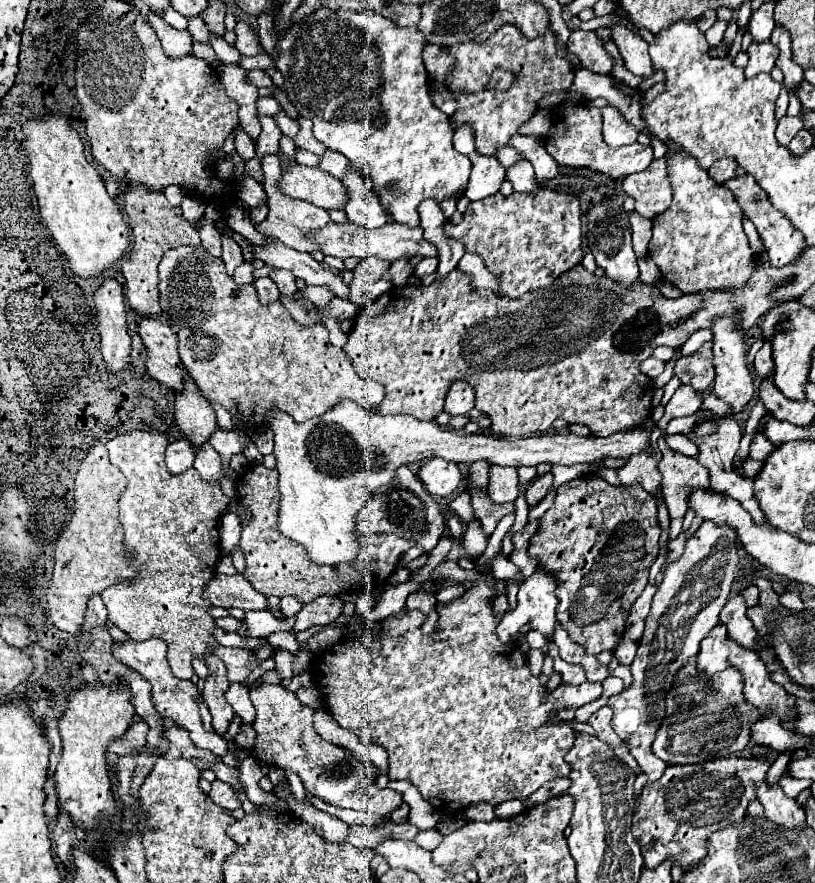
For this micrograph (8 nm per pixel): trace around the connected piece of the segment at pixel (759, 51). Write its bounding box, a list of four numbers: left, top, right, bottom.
[745,40,779,78]

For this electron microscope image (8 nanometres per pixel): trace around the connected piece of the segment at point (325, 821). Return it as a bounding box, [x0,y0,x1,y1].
[273,782,347,842]

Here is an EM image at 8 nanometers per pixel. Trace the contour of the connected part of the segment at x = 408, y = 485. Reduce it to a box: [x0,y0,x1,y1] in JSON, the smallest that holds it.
[357,466,445,552]

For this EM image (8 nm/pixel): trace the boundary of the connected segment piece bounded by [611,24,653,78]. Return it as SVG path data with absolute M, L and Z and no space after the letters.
M611 26L611 40L617 44L619 54L625 62L625 68L641 78L653 76L651 56L649 56L649 44L635 32L631 32L627 26Z

